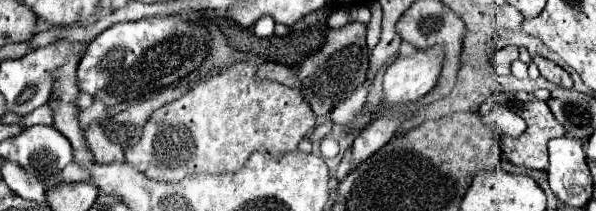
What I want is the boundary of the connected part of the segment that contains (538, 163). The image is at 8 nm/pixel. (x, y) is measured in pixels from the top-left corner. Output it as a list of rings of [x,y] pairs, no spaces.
[[[526,94],[524,118],[528,130],[518,140],[502,140],[504,156],[514,164],[530,170],[546,170],[548,166],[548,150],[546,144],[552,138],[564,136],[562,126],[558,126],[556,118],[550,114],[546,102],[530,102],[530,94]]]

